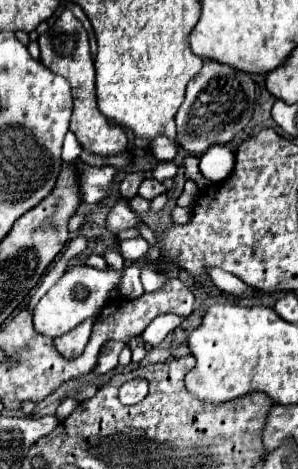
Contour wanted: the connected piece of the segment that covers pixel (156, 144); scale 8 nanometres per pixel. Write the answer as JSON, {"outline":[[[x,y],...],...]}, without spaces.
{"outline":[[[164,136],[156,137],[151,143],[150,150],[159,161],[171,161],[177,155],[178,143]]]}

